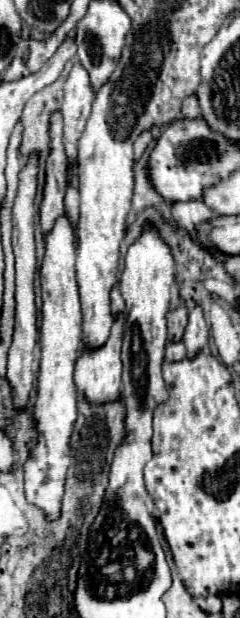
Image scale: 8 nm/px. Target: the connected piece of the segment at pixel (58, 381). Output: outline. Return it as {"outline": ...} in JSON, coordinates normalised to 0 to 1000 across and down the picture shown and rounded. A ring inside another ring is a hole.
{"outline":[[[279,346],[246,350],[221,369],[188,382],[188,414],[171,427],[171,589],[154,605],[154,647],[138,654],[138,670],[154,680],[154,722],[104,751],[104,803],[113,812],[188,825],[204,841],[246,838],[271,764],[296,751],[288,738],[288,706],[321,676],[321,631],[304,621],[313,576],[346,563],[338,534],[338,492],[329,469],[313,456],[313,372]]]}

